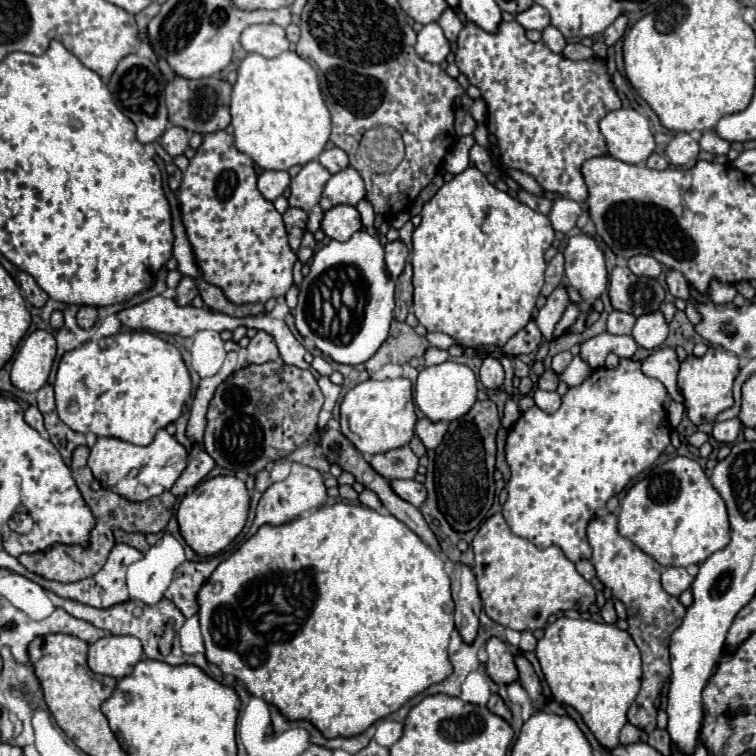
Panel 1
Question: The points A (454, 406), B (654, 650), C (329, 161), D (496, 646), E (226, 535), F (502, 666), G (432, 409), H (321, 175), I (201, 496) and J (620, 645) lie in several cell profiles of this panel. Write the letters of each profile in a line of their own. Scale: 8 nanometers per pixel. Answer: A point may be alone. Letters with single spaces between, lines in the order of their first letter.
A G
B
C
D F
E I
H
J

